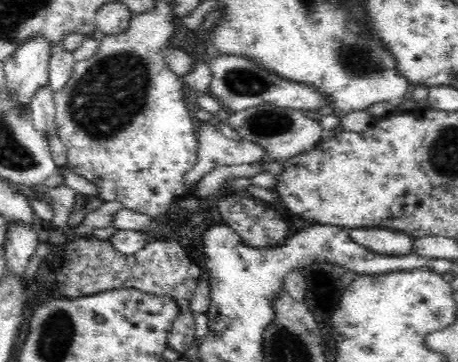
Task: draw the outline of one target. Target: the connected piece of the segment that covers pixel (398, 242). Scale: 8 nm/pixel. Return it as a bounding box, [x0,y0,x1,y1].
[349,228,414,255]

